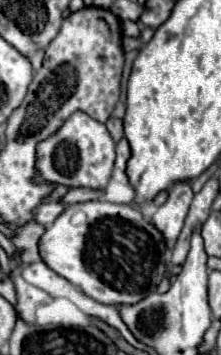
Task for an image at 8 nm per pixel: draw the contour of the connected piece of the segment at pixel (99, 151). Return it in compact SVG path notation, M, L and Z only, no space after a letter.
M75 111L61 129L37 145L37 181L53 181L57 185L71 187L91 187L105 189L115 161L115 141L111 139L107 127L95 119L91 119L83 111Z

